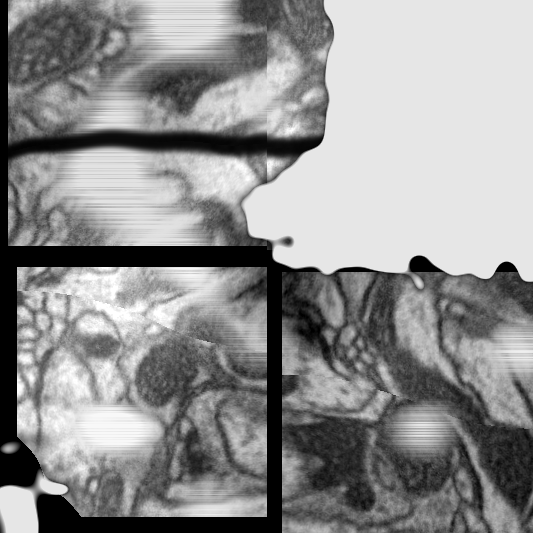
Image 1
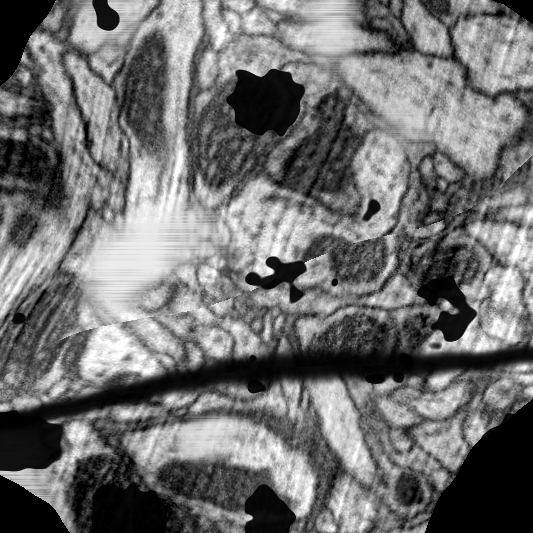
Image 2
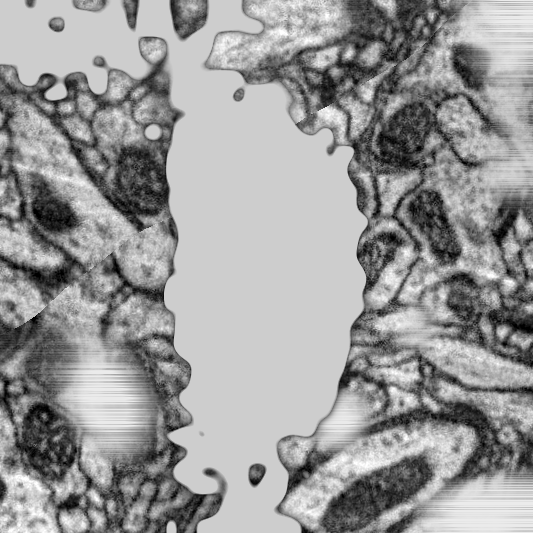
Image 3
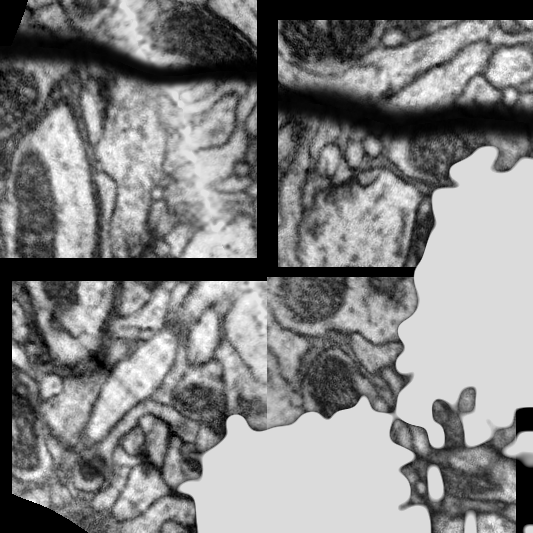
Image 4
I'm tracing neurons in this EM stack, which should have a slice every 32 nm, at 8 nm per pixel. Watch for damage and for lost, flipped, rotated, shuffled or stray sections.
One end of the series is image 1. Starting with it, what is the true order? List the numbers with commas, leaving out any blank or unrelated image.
1, 2, 4, 3

